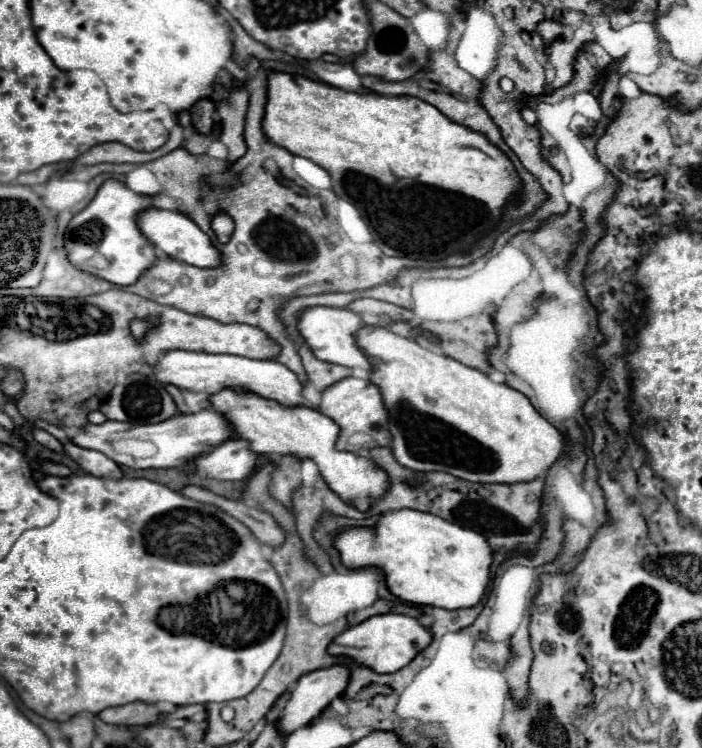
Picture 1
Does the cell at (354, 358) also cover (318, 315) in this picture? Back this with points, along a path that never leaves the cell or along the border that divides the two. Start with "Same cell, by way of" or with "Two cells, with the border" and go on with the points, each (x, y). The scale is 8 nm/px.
Same cell, by way of (342, 353), (329, 334)

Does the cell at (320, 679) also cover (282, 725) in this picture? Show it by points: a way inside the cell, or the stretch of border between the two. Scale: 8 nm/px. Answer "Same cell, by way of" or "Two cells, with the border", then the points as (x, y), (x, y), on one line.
Same cell, by way of (300, 702)

